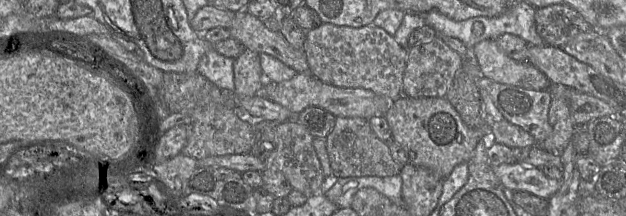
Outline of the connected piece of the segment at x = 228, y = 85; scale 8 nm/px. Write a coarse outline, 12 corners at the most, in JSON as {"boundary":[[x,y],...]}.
{"boundary":[[210,49],[197,72],[235,91],[234,60]]}

